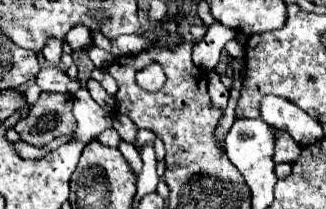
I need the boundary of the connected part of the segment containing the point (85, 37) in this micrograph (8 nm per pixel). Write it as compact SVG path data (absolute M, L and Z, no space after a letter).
M75 26L67 34L67 44L73 48L73 54L81 54L87 46L91 46L91 30L85 26Z

